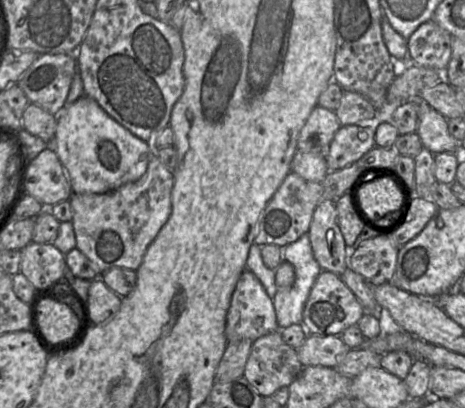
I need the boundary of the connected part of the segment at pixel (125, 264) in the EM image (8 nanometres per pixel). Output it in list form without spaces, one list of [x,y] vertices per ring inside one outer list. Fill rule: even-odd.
[[[154,150],[151,153],[146,172],[138,180],[100,194],[72,193],[69,202],[72,209],[71,222],[75,233],[76,248],[98,267],[98,274],[104,273],[112,267],[127,268],[134,271],[138,269],[148,246],[171,214],[173,184],[172,171],[161,163],[156,150]]]

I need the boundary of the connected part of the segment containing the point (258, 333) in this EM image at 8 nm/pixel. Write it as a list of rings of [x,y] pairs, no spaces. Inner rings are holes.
[[[249,270],[240,275],[233,291],[226,316],[225,335],[227,342],[252,341],[279,330],[273,300],[267,295],[259,279]]]

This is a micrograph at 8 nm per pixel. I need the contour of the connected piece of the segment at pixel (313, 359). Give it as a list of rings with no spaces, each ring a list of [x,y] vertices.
[[[307,335],[297,354],[303,367],[336,368],[348,350],[341,336]]]

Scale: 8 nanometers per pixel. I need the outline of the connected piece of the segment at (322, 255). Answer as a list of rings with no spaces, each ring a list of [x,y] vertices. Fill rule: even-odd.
[[[326,198],[320,201],[313,213],[308,236],[321,269],[341,276],[348,265],[346,243],[338,226],[335,201]]]

